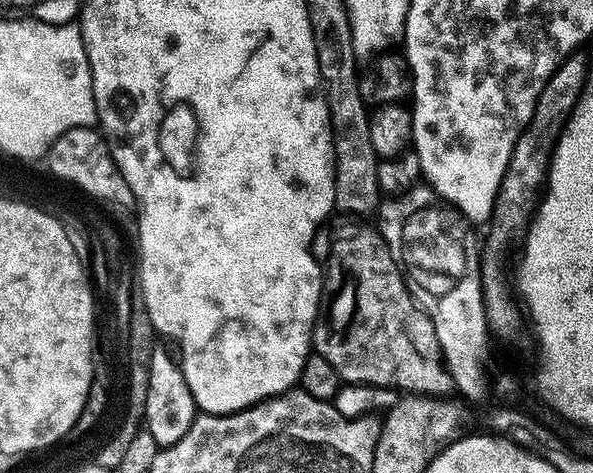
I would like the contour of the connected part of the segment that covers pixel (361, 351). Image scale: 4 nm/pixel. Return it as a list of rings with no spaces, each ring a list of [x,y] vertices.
[[[375,228],[370,230],[359,230],[356,234],[351,234],[348,238],[343,238],[331,250],[331,263],[326,263],[325,277],[323,280],[323,301],[319,308],[319,318],[315,321],[315,332],[313,335],[313,350],[314,353],[324,357],[336,369],[340,379],[344,383],[354,384],[360,382],[361,384],[369,384],[370,386],[389,386],[393,390],[406,392],[411,396],[434,396],[439,399],[446,399],[447,393],[452,393],[455,390],[455,382],[451,378],[451,374],[447,371],[447,365],[443,363],[443,353],[439,347],[439,341],[435,335],[435,329],[431,323],[430,314],[419,310],[415,307],[416,299],[413,297],[411,291],[408,289],[408,281],[401,269],[400,263],[395,261],[390,255],[389,248],[385,240]]]

